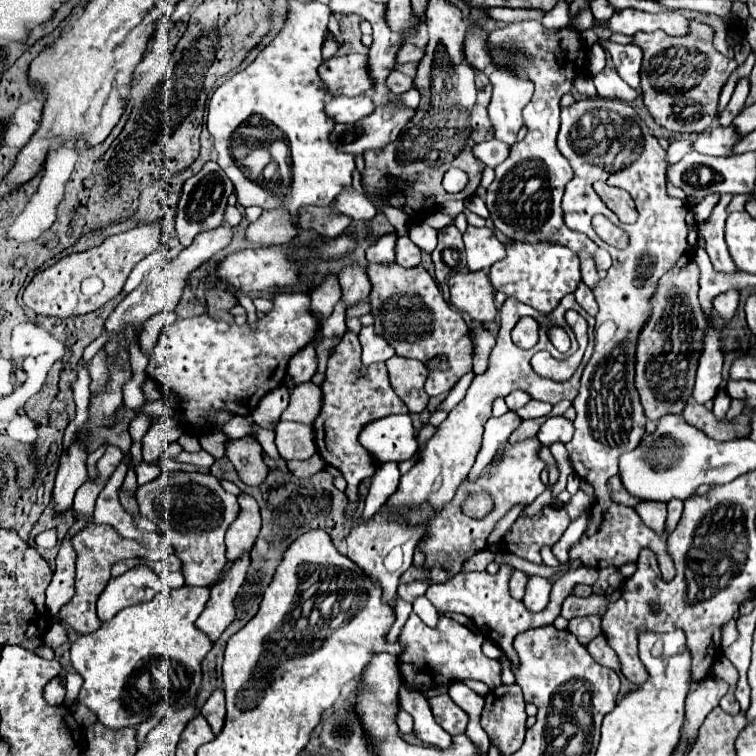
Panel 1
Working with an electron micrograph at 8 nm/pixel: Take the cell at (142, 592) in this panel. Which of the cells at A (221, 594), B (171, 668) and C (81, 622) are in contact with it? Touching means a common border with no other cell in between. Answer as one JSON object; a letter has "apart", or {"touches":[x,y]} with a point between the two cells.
{"A":"apart","B":{"touches":[125,608]},"C":{"touches":[98,599]}}

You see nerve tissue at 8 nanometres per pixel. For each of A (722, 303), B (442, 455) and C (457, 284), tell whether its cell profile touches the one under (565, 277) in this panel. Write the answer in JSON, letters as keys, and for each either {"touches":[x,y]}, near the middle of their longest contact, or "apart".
{"A":"apart","B":{"touches":[535,308]},"C":{"touches":[490,282]}}

